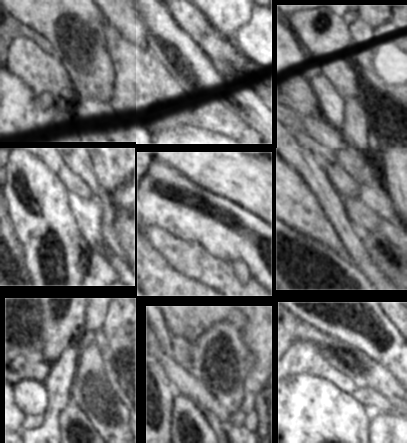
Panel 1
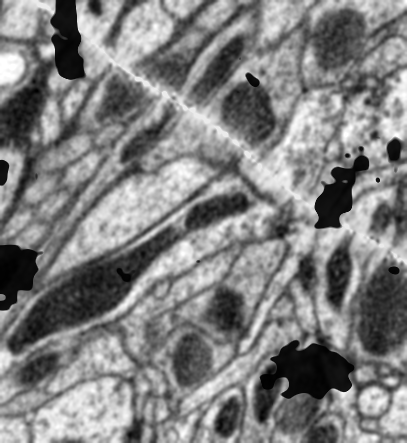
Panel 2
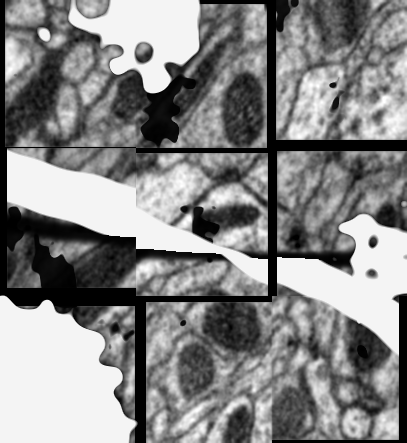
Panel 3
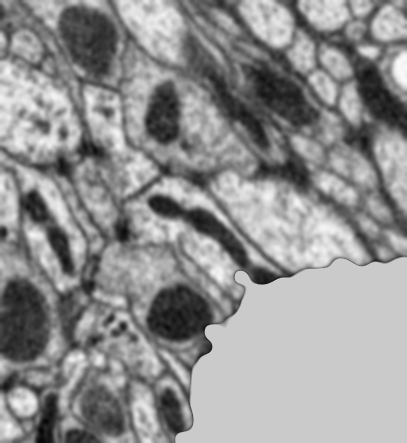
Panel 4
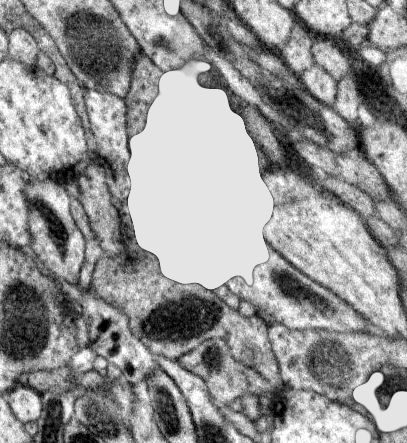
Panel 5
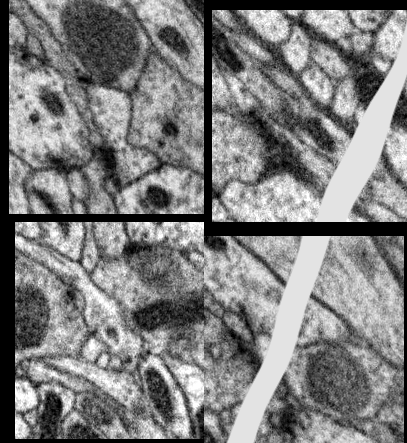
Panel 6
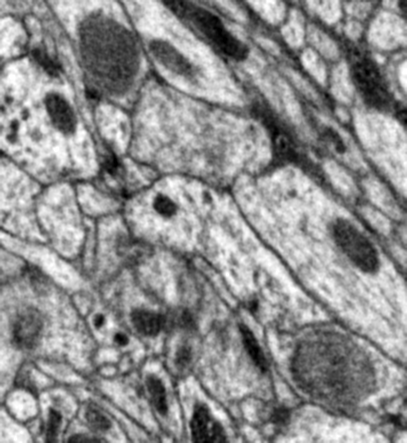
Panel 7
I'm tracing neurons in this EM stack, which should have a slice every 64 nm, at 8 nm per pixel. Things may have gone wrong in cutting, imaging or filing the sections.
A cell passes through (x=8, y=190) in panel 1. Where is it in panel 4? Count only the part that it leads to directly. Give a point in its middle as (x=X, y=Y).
(x=55, y=242)

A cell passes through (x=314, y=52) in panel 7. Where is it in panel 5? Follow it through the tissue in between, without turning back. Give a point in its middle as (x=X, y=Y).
(x=316, y=80)

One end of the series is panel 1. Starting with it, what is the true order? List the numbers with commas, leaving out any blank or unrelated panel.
1, 2, 3, 4, 5, 6, 7

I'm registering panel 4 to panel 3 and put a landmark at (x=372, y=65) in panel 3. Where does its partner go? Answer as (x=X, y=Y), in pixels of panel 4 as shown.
(x=49, y=81)

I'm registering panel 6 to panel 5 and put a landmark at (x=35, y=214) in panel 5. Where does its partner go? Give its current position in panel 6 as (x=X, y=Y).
(x=30, y=202)

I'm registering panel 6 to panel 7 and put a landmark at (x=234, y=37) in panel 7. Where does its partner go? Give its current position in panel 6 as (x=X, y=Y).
(x=235, y=50)

